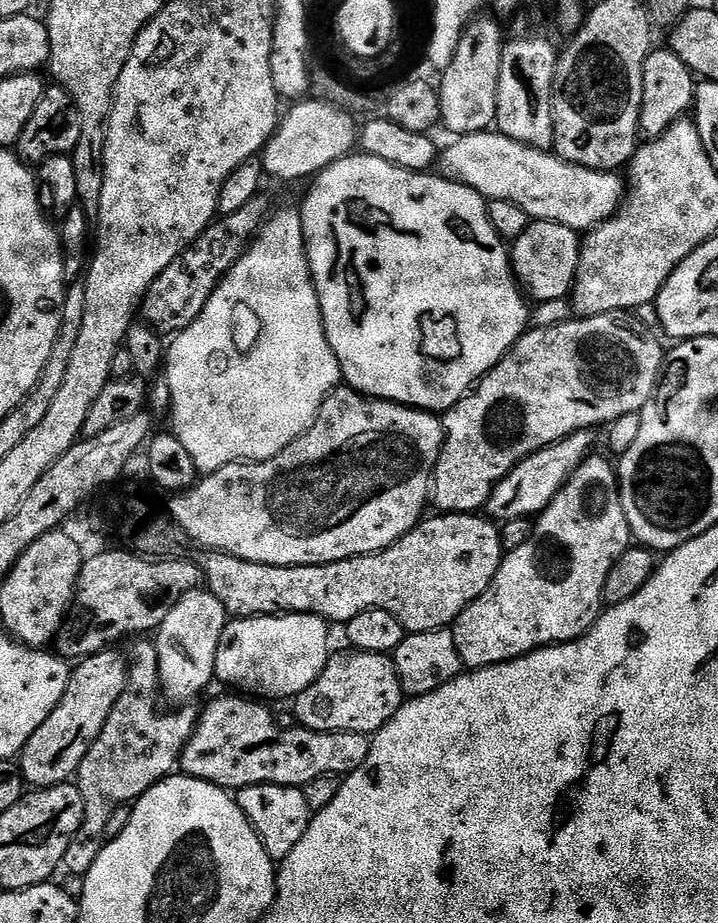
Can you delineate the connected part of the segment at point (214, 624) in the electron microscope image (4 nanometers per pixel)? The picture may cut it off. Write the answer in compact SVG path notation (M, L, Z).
M207 590L191 592L166 614L154 633L154 643L160 663L160 686L165 697L176 702L192 702L199 692L208 688L208 683L216 680L216 659L218 642L224 628L229 624L228 611Z

